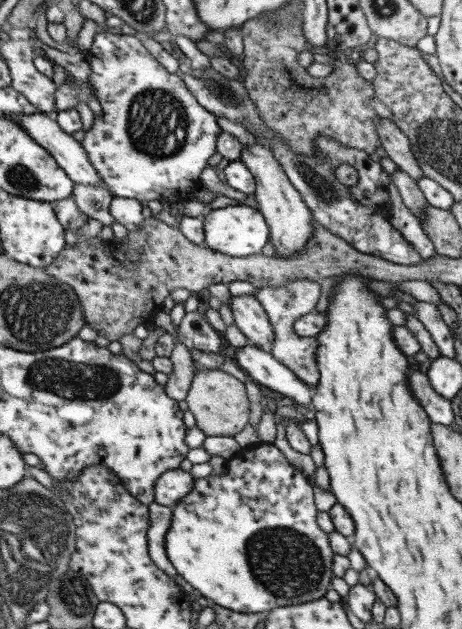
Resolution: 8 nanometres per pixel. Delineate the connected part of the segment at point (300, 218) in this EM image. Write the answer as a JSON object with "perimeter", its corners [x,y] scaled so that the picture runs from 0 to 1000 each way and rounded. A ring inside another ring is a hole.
{"perimeter":[[[548,227],[522,238],[515,254],[543,273],[550,285],[550,315],[558,334],[578,356],[587,386],[595,391],[597,401],[591,409],[628,410],[632,405],[654,401],[662,383],[675,369],[675,342],[647,307],[630,294],[615,269],[591,250],[589,240]]]}

